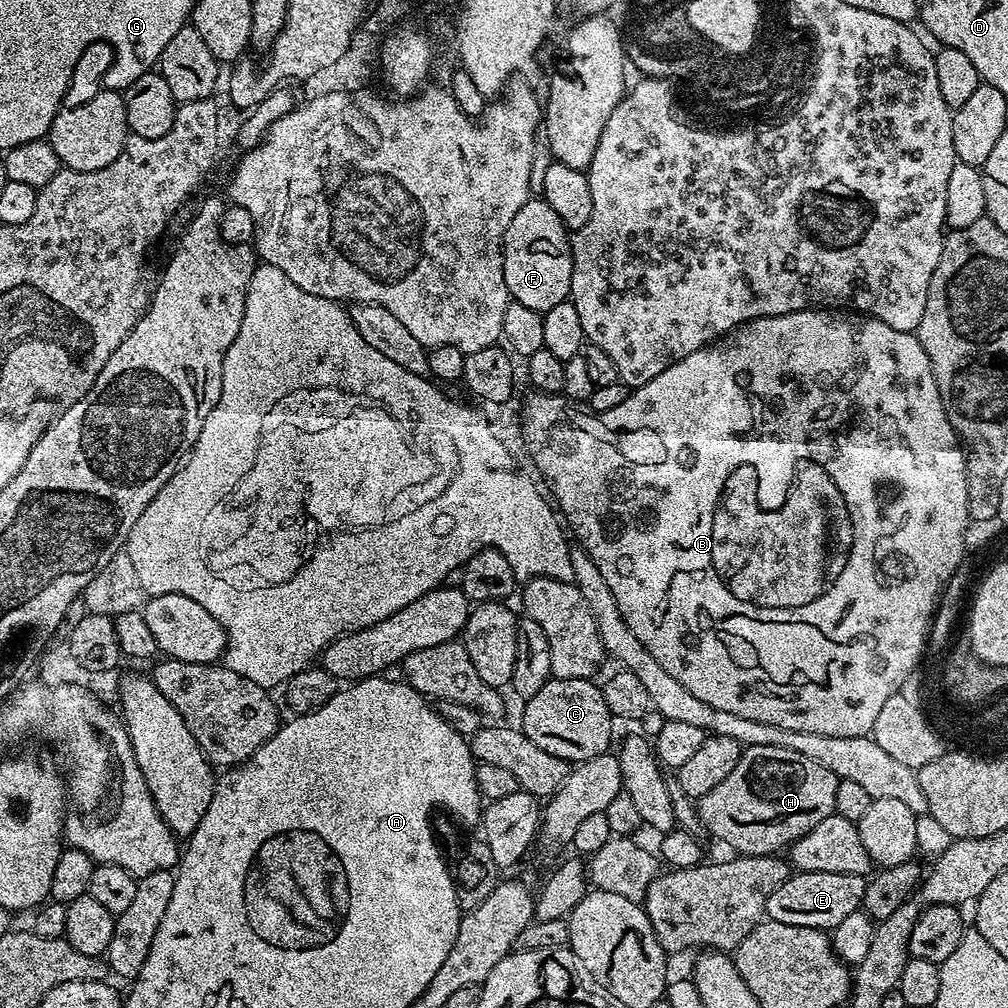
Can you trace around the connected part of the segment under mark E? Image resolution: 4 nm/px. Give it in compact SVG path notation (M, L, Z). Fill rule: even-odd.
M851 870L796 872L789 875L788 880L774 890L774 894L770 894L766 916L769 920L787 924L831 930L838 926L838 922L842 922L842 918L854 914L863 905L865 895L863 878L855 876Z

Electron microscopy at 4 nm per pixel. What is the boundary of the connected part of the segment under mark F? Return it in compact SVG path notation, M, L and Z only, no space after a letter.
M530 198L514 214L510 226L504 231L504 277L509 297L522 306L530 306L530 310L538 313L549 312L554 306L569 299L572 290L572 245L569 233L564 227L562 218L554 214L554 206L550 206L542 198Z

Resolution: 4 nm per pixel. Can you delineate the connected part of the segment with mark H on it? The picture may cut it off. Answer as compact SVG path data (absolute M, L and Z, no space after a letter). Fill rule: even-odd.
M749 744L741 751L738 766L730 770L730 775L722 778L722 782L718 782L718 786L714 786L710 794L699 797L700 816L722 843L733 848L733 853L742 856L780 854L811 828L818 826L822 818L835 813L836 791L840 781L826 766L818 766L818 762L806 758L806 754L798 754L798 750Z

